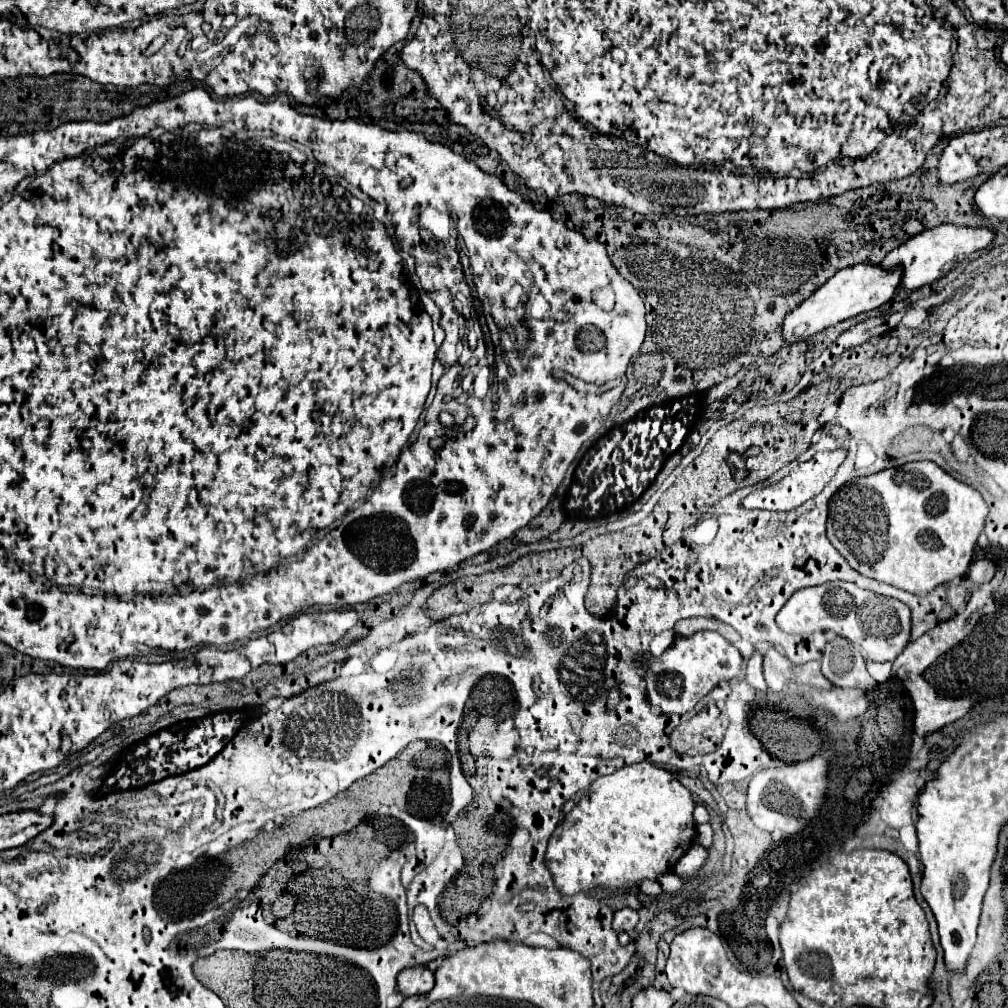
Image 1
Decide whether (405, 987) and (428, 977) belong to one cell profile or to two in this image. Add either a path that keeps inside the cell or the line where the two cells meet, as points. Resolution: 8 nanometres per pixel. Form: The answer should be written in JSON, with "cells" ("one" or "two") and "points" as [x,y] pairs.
{"cells":"one","points":[[428,985]]}

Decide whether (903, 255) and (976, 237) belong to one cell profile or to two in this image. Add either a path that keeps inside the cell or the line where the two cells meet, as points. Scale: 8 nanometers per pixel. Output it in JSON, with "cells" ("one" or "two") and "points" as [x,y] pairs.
{"cells":"one","points":[[919,250]]}

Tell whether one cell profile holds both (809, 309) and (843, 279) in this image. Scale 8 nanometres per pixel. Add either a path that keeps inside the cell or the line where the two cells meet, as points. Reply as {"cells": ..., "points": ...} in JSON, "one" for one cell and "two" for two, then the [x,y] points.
{"cells":"one","points":[[829,298]]}

